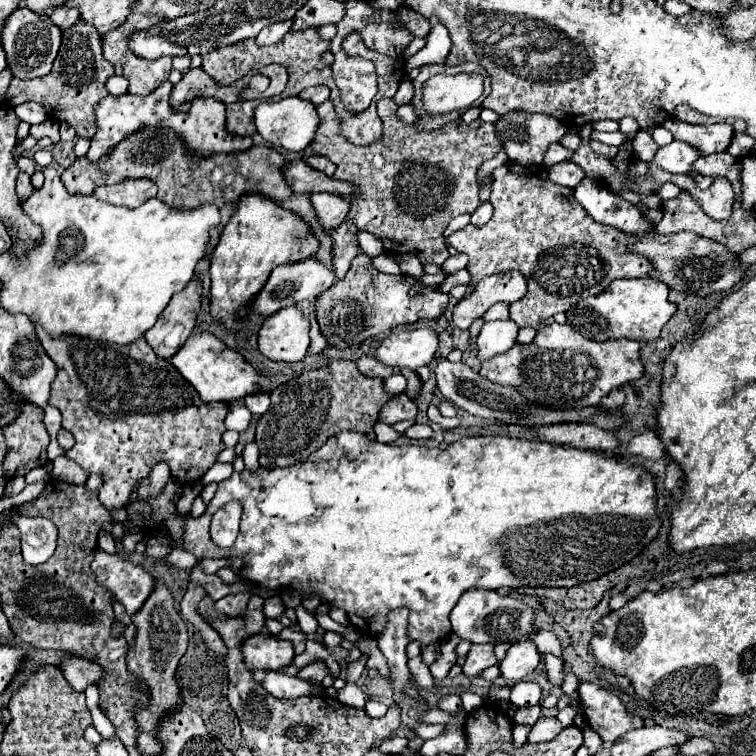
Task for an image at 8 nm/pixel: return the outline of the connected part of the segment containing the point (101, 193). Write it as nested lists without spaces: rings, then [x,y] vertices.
[[[147,178],[123,180],[123,182],[113,184],[113,186],[105,184],[105,186],[95,188],[95,192],[93,192],[93,196],[99,198],[99,200],[113,202],[113,204],[125,204],[125,206],[131,206],[131,208],[137,208],[145,200],[155,198],[155,194],[157,194],[155,182],[147,180]]]

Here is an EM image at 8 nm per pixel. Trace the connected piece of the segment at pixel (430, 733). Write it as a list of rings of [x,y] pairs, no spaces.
[[[421,723],[414,727],[416,734],[424,741],[440,736],[445,731],[442,724]]]

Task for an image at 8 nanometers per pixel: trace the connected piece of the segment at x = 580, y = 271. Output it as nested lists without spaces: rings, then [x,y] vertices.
[[[505,162],[495,168],[489,202],[495,208],[489,224],[476,227],[469,223],[463,230],[453,232],[447,244],[469,256],[467,270],[473,274],[473,284],[483,276],[509,270],[525,276],[529,290],[523,300],[511,306],[511,320],[517,326],[537,328],[553,314],[567,312],[579,300],[603,292],[617,278],[651,274],[649,260],[625,248],[629,236],[591,220],[573,198],[573,188],[551,182],[545,166],[531,166],[529,170],[515,162]]]

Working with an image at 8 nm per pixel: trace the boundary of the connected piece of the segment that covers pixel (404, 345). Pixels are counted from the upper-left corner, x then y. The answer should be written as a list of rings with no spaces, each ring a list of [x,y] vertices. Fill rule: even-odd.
[[[423,328],[423,330],[405,330],[405,332],[395,332],[391,336],[387,336],[379,348],[375,350],[375,360],[385,364],[385,366],[391,366],[391,368],[409,368],[409,370],[417,370],[419,366],[427,366],[431,362],[431,358],[435,356],[435,350],[437,350],[437,332],[431,330],[431,328]]]

